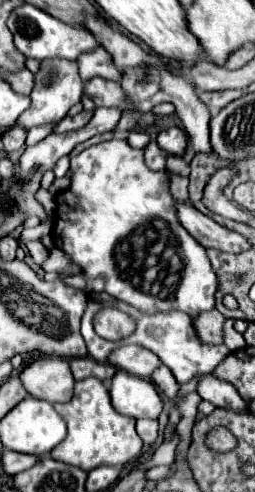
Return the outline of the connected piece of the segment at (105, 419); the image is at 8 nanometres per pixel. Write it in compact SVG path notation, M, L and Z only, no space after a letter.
M90 377L82 379L74 387L74 397L68 403L56 403L56 411L68 423L68 437L62 445L56 445L52 457L84 471L92 471L100 465L126 465L140 457L142 453L142 439L136 433L136 421L132 417L120 415L112 409L108 389L102 381Z

